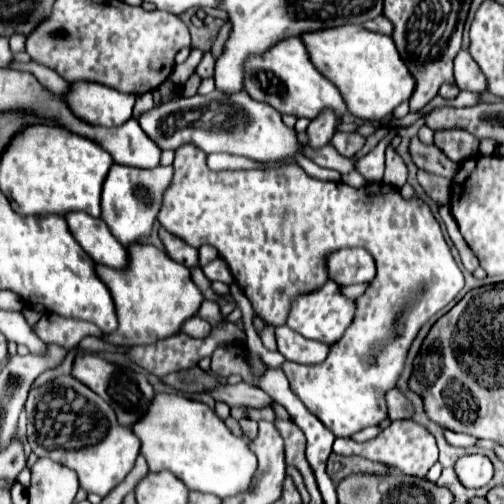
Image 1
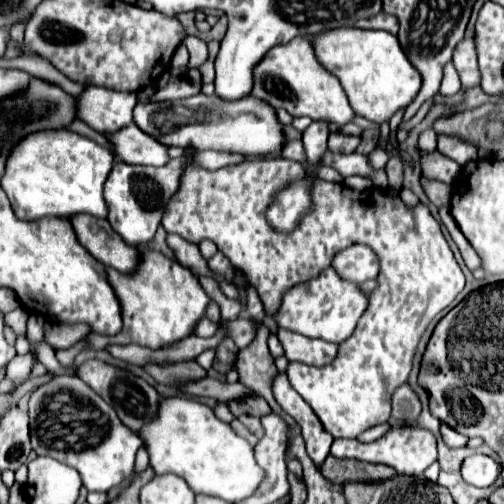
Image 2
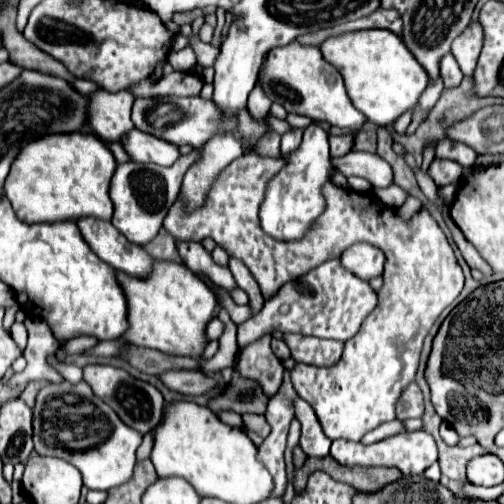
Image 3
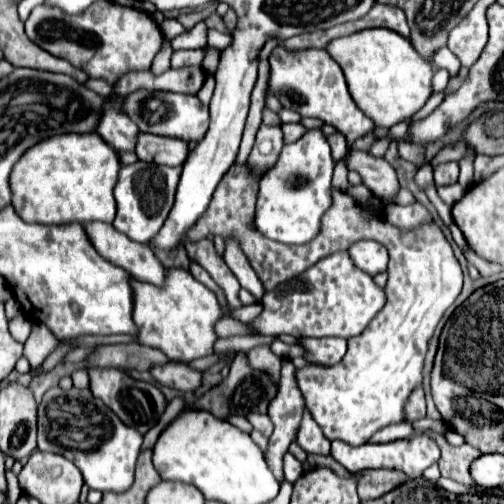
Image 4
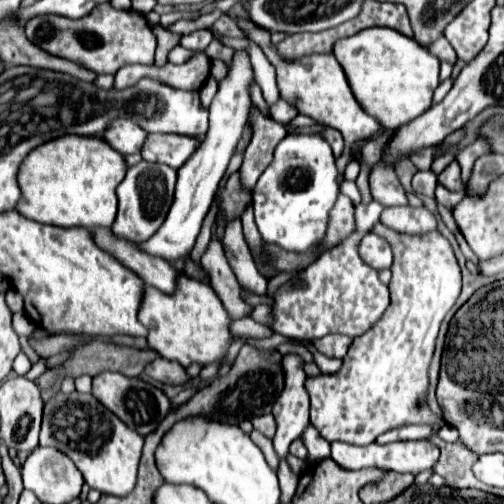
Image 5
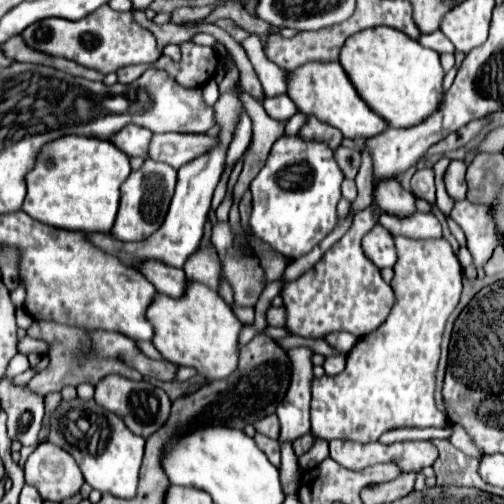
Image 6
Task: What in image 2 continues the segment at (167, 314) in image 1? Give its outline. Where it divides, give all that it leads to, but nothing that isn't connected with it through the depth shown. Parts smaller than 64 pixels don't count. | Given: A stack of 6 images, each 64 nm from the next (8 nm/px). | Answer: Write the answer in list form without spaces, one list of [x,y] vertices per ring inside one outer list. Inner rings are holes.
[[[146,250],[142,256],[144,264],[140,264],[140,272],[120,274],[118,270],[108,268],[108,280],[112,280],[116,296],[120,296],[120,308],[124,308],[124,328],[116,336],[100,336],[96,332],[88,334],[94,350],[128,342],[156,350],[194,334],[196,322],[204,316],[210,298],[188,268],[156,250]]]

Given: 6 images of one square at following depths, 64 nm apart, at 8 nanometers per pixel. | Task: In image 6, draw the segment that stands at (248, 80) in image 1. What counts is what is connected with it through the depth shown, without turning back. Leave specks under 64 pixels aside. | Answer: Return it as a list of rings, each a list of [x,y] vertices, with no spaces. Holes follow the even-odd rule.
[[[316,62],[316,64],[302,64],[296,70],[290,70],[286,76],[286,94],[298,106],[300,112],[316,116],[320,122],[326,122],[338,128],[344,138],[372,138],[388,128],[386,120],[376,116],[362,98],[358,98],[352,82],[348,80],[340,62]]]

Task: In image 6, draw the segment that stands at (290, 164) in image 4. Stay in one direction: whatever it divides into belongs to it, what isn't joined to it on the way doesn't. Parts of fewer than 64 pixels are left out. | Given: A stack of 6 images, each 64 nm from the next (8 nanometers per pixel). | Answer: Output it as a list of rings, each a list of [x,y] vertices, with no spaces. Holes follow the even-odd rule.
[[[282,136],[274,142],[272,152],[252,182],[252,216],[250,226],[258,238],[268,242],[274,250],[286,258],[300,258],[308,254],[316,244],[320,244],[336,226],[336,206],[342,198],[340,184],[344,176],[334,160],[334,152],[328,144],[318,140],[304,140],[302,136]]]

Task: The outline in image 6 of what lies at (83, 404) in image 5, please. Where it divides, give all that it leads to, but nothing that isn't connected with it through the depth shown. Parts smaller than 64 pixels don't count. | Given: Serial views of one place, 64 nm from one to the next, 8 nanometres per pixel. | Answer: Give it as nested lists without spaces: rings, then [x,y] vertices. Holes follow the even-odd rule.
[[[80,396],[70,402],[62,400],[60,408],[56,408],[56,412],[50,416],[46,442],[58,444],[70,456],[74,456],[84,474],[84,480],[92,488],[118,498],[130,498],[136,494],[138,470],[144,454],[144,438],[130,432],[118,416],[106,408],[100,408],[94,400],[82,400]]]

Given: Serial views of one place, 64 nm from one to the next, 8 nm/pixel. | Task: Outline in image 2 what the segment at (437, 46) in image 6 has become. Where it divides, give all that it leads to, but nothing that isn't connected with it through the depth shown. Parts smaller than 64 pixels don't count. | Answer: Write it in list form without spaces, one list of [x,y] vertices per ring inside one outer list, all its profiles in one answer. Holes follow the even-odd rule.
[[[450,62],[444,70],[444,80],[442,80],[442,86],[440,86],[440,94],[442,96],[454,96],[456,92],[460,92],[460,80],[458,80],[458,74],[456,74],[452,62]]]

